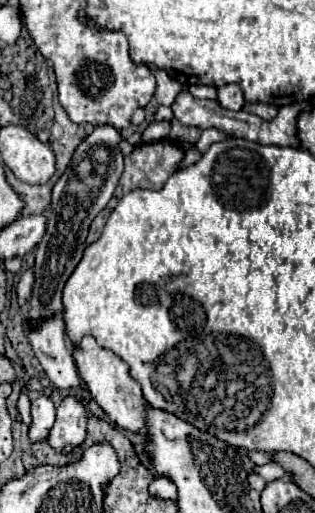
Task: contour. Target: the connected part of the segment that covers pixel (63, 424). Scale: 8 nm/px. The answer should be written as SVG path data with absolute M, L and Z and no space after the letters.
M76 395L64 397L56 413L56 423L50 429L50 445L58 451L70 453L86 437L84 419L88 419L86 405Z

